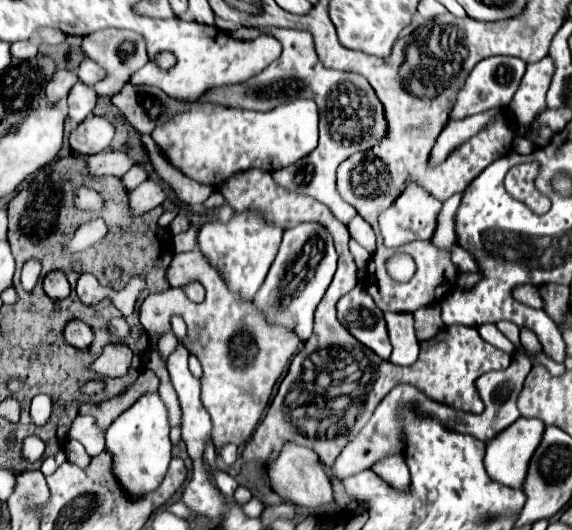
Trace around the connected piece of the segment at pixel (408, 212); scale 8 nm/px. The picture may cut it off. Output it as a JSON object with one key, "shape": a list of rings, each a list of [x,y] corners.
{"shape":[[[417,182],[407,184],[401,196],[385,212],[379,214],[379,232],[383,236],[383,244],[387,248],[401,248],[411,240],[431,240],[437,228],[437,218],[441,208],[443,208],[443,202],[431,196],[421,184]]]}

